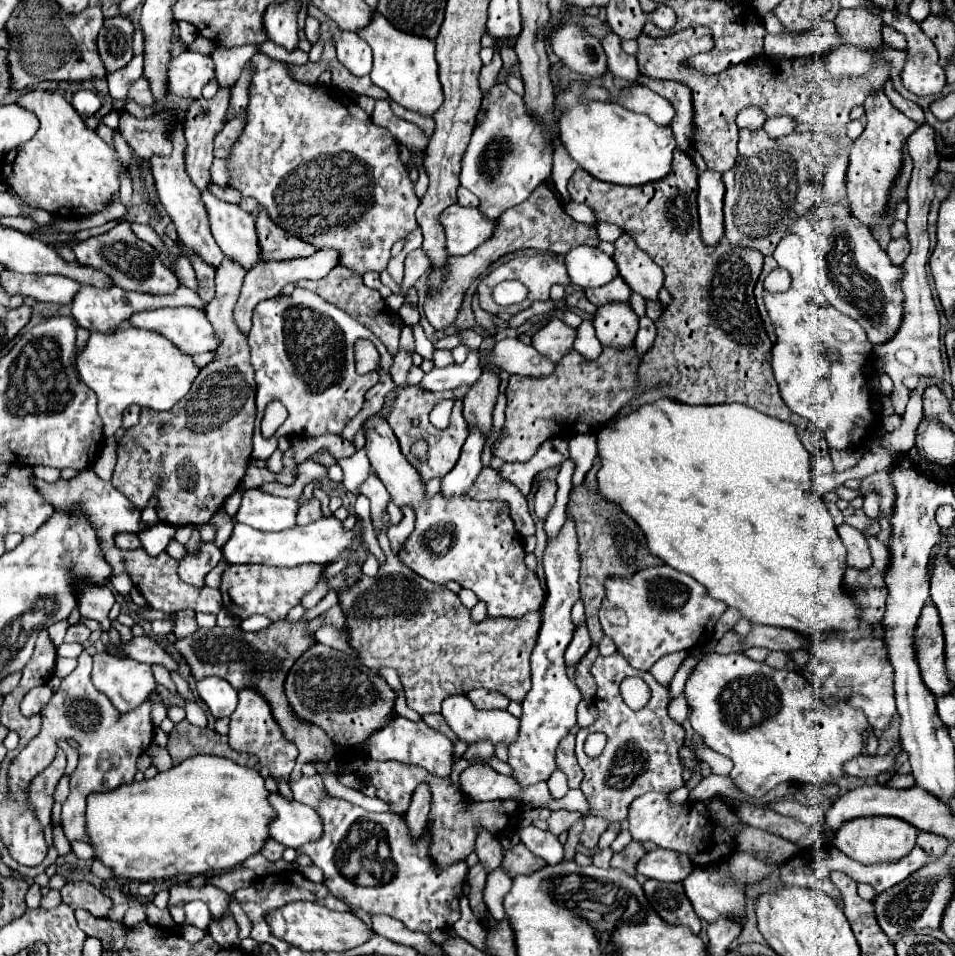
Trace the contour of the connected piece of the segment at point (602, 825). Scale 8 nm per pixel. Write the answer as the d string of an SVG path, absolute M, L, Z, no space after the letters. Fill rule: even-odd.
M613 653L611 657L597 657L597 661L591 667L591 673L597 681L597 697L595 705L601 713L601 717L591 725L585 727L577 733L577 761L585 773L581 781L581 791L585 793L593 813L597 817L585 817L585 831L581 833L581 843L589 849L593 849L599 841L599 835L607 829L607 821L623 821L627 815L627 807L635 797L645 795L647 791L661 791L661 793L671 793L673 789L683 785L681 779L681 765L679 765L679 753L673 741L681 741L683 735L675 733L675 725L669 721L671 717L667 715L667 705L671 701L669 697L669 687L659 685L649 671L637 671L633 669L621 653ZM625 677L641 677L649 689L651 689L651 699L645 705L645 709L633 711L625 705L619 683ZM589 733L605 733L607 735L607 745L605 751L591 759L583 751L583 743Z

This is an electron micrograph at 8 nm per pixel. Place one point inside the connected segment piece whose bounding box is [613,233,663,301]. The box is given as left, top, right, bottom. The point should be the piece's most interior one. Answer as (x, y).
(639, 270)

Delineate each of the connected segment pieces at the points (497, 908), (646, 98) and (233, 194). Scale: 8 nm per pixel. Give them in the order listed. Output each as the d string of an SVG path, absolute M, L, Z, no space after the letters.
M503 867L493 869L489 873L489 877L487 877L487 883L485 883L485 889L483 889L483 901L485 901L487 909L489 909L489 913L497 921L501 921L505 917L501 903L503 903L505 893L511 889L511 883L513 883L511 875Z
M639 83L623 89L617 103L621 103L623 107L627 107L631 111L649 115L657 125L669 125L671 127L671 121L675 117L675 109L673 109L671 101L667 101L665 97L659 97L657 93L653 93L651 89L643 87Z
M212 182L209 183L208 187L209 189L213 189L213 191L219 195L219 199L223 199L223 201L229 201L229 203L239 203L239 201L241 201L241 193L235 191L235 189L217 187L217 185L213 185Z

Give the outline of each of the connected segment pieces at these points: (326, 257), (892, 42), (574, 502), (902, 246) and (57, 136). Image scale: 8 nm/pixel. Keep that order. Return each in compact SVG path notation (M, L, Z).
M323 249L323 251L317 251L315 255L311 257L305 257L305 259L291 259L291 261L267 261L267 263L259 263L255 265L255 269L251 269L247 275L245 275L245 283L243 283L243 289L241 289L241 297L235 305L235 323L239 325L239 331L243 335L249 333L251 329L251 313L255 309L255 305L263 299L271 299L275 295L281 293L281 289L287 285L287 283L295 283L295 281L301 281L301 279L321 279L325 277L333 267L337 265L337 253L333 249Z
M883 25L883 41L889 45L889 47L893 47L893 49L901 49L901 51L905 51L905 47L907 47L907 39L905 39L905 35L903 33L899 33L899 31L895 31L893 27L889 27L889 25Z
M595 459L593 467L587 471L587 477L581 485L573 487L569 493L567 503L567 515L575 519L577 537L579 537L579 559L581 559L581 599L585 603L585 615L587 615L587 629L591 635L591 643L597 647L603 639L603 629L599 625L599 605L605 597L605 579L611 577L631 577L641 569L647 567L659 567L663 561L655 555L651 555L647 541L643 537L643 531L639 525L627 517L619 507L607 503L597 493L597 479L595 473L599 469L599 459Z
M906 238L894 239L889 243L886 253L895 265L901 265L910 253L910 244Z
M29 89L17 99L17 105L35 113L39 131L35 137L19 145L11 171L7 171L7 185L15 189L29 205L41 207L49 213L71 209L73 215L91 215L105 207L105 203L119 197L117 173L123 169L117 153L89 129L81 115L61 93Z

